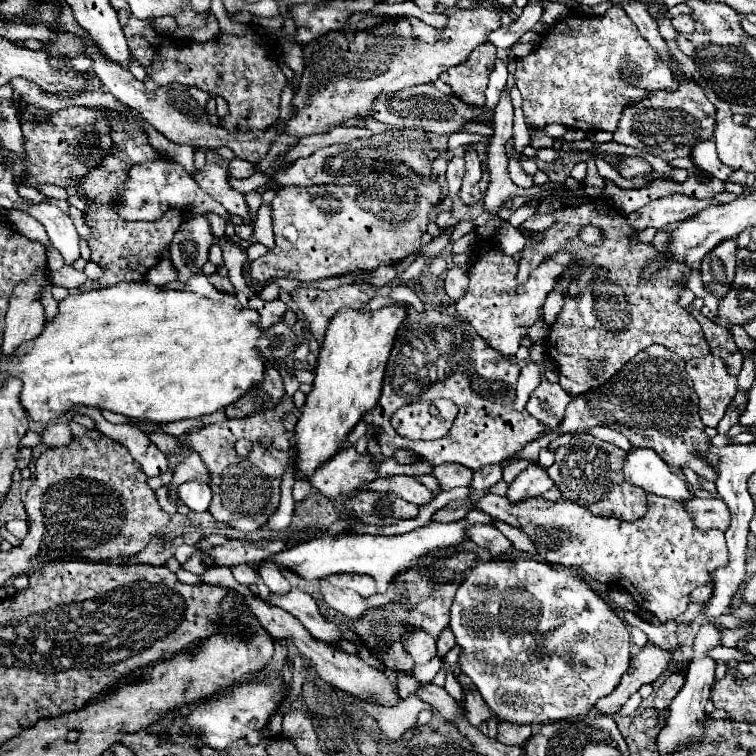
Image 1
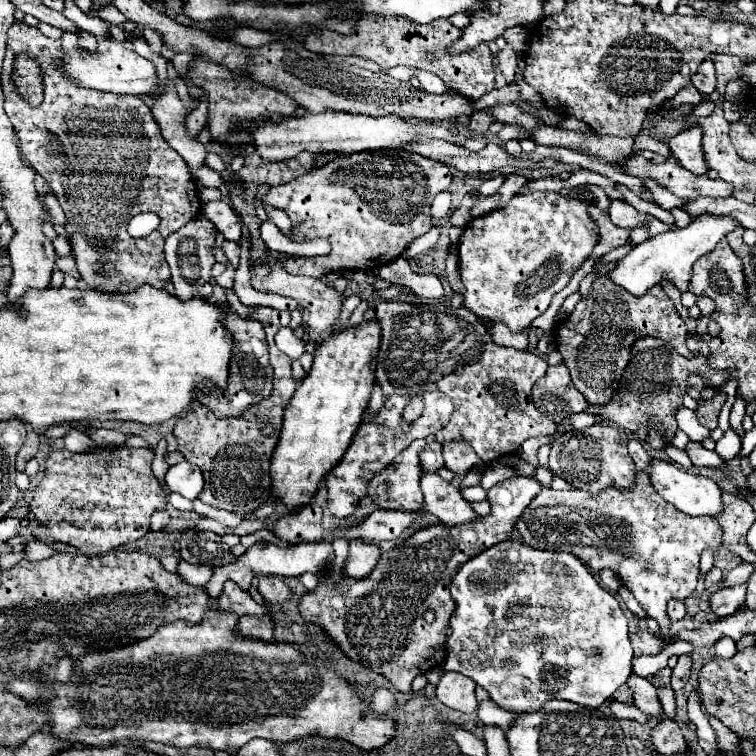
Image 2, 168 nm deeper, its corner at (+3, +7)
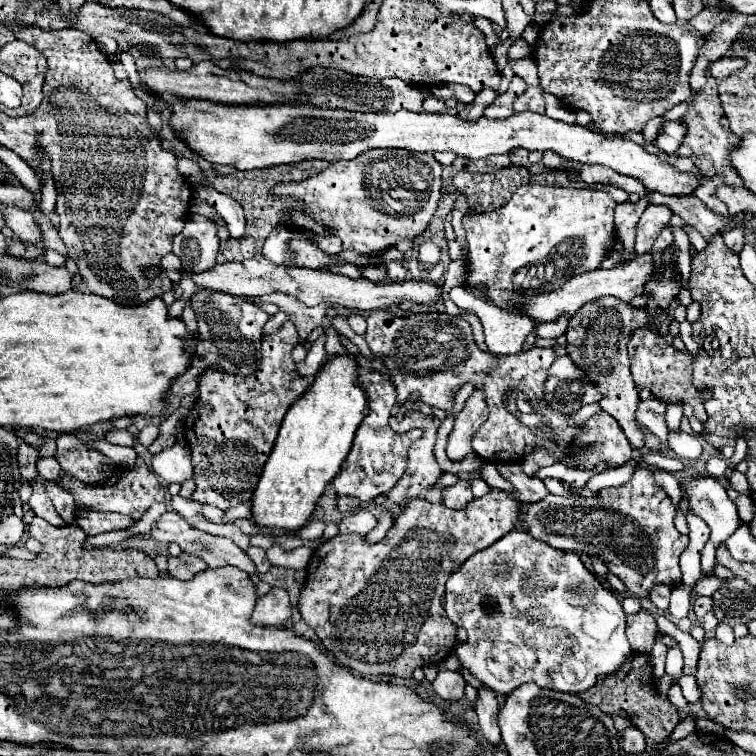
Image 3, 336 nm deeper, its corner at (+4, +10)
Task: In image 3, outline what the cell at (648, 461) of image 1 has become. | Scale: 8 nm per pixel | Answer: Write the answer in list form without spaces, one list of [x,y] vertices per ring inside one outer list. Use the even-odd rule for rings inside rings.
[[[687,478],[685,482],[685,488],[687,488],[687,504],[689,504],[689,508],[697,514],[697,516],[701,516],[705,522],[707,522],[707,526],[711,528],[711,538],[709,538],[709,542],[705,544],[705,548],[703,548],[703,554],[701,554],[701,570],[705,572],[705,574],[709,574],[709,572],[713,572],[713,568],[715,568],[715,548],[717,548],[717,544],[719,542],[725,542],[743,522],[739,522],[741,518],[739,518],[739,514],[737,514],[737,508],[735,508],[735,502],[727,496],[727,492],[725,492],[725,488],[715,480],[715,478]]]

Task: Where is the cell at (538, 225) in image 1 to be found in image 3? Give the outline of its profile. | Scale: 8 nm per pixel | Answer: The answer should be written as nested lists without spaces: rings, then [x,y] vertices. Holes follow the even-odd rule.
[[[541,184],[521,186],[513,198],[501,206],[497,212],[485,214],[467,214],[463,216],[463,226],[467,230],[467,282],[469,284],[487,284],[487,300],[499,308],[507,308],[511,294],[515,292],[547,292],[565,284],[569,276],[597,270],[599,264],[609,256],[615,244],[615,226],[613,210],[617,202],[605,190],[581,190],[581,188],[555,188]]]

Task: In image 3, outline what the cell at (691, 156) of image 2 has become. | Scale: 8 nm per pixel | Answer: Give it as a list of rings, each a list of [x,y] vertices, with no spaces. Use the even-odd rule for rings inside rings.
[[[663,122],[661,130],[655,138],[655,144],[665,154],[675,154],[677,148],[681,146],[683,136],[685,136],[685,124],[681,124],[681,122]]]

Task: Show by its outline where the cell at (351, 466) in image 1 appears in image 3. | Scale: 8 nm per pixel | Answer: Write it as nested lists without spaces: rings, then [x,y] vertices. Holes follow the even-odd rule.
[[[365,370],[359,374],[359,386],[363,388],[367,396],[367,406],[369,414],[363,418],[359,424],[353,446],[347,454],[347,458],[341,464],[339,474],[333,478],[333,486],[339,496],[355,496],[361,502],[371,502],[375,496],[389,492],[397,480],[405,474],[407,470],[407,452],[409,446],[421,438],[421,430],[409,430],[405,434],[399,434],[391,430],[389,426],[389,412],[395,404],[395,388],[387,376],[375,370]]]

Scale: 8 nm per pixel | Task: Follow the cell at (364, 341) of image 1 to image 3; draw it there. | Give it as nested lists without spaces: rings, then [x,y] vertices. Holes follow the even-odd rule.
[[[333,356],[315,374],[309,392],[287,412],[251,498],[251,518],[259,528],[277,528],[295,534],[309,522],[325,486],[349,454],[355,430],[367,412],[367,400],[357,384],[357,372],[359,368],[353,356]]]

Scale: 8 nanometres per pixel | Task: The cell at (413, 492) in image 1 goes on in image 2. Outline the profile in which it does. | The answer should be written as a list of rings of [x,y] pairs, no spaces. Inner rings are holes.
[[[426,473],[420,479],[420,489],[424,495],[426,509],[436,515],[444,525],[458,527],[480,519],[472,505],[462,497],[460,489],[444,481],[438,473]]]

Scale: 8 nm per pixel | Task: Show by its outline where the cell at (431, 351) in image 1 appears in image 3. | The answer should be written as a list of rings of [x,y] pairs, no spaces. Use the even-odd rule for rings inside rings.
[[[371,312],[371,316],[367,318],[365,340],[367,340],[367,346],[375,354],[385,354],[383,364],[391,370],[391,380],[397,388],[397,402],[399,404],[405,404],[409,400],[409,396],[413,392],[417,392],[419,398],[427,406],[435,406],[435,408],[449,412],[453,408],[453,400],[455,400],[453,390],[455,388],[461,388],[465,382],[473,382],[475,388],[485,390],[485,402],[489,406],[489,420],[473,436],[473,450],[483,460],[489,460],[489,462],[495,462],[495,460],[509,462],[509,460],[513,460],[513,462],[517,462],[519,458],[533,452],[535,448],[545,448],[555,458],[559,458],[567,450],[571,450],[575,436],[581,434],[583,424],[579,424],[579,428],[571,426],[569,414],[557,412],[545,402],[547,370],[557,358],[555,348],[551,348],[551,346],[533,348],[533,350],[519,352],[519,354],[513,354],[513,356],[495,356],[495,354],[481,352],[477,348],[477,344],[473,340],[473,330],[471,330],[469,322],[463,320],[463,318],[455,318],[455,316],[449,316],[449,314],[393,316],[389,312]],[[533,412],[537,412],[537,416],[541,416],[541,424],[545,424],[545,428],[549,428],[549,432],[553,432],[553,436],[557,436],[557,444],[553,444],[553,440],[549,440],[549,436],[541,436],[541,432],[537,432],[537,428],[525,428],[525,424],[521,424],[521,416],[533,416]]]

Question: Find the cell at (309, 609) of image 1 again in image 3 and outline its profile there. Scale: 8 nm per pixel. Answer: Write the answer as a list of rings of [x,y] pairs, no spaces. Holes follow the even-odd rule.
[[[165,512],[151,528],[149,534],[143,534],[143,538],[149,538],[149,540],[155,540],[155,542],[163,542],[163,544],[179,544],[179,548],[187,554],[193,554],[193,556],[199,556],[201,560],[207,562],[209,568],[223,568],[223,566],[235,566],[239,570],[245,570],[247,574],[255,574],[255,564],[251,562],[251,558],[241,552],[231,540],[227,538],[219,538],[219,536],[211,536],[211,534],[205,534],[201,530],[195,530],[193,526],[187,524],[185,518],[181,518],[179,514],[175,512]]]

